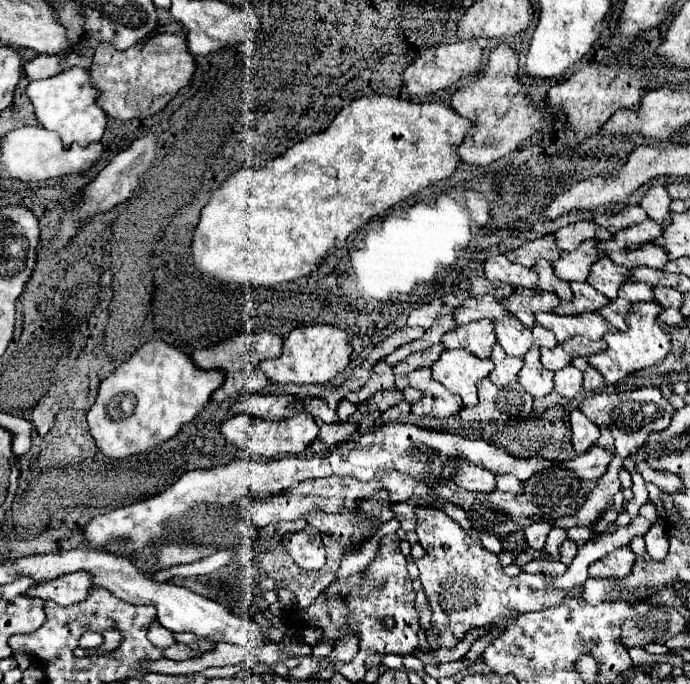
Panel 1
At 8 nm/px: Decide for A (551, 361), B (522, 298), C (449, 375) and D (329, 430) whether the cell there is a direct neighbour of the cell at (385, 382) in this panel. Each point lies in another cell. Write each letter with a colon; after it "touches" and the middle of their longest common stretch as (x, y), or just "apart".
A: apart
B: apart
C: apart
D: apart

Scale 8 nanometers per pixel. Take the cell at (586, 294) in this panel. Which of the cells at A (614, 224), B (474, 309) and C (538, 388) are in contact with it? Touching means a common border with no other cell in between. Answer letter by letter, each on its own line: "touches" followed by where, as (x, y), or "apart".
A: apart
B: apart
C: apart

